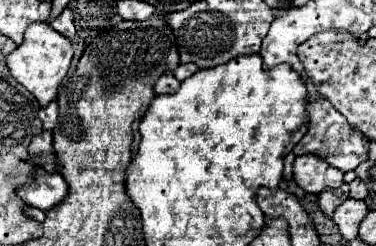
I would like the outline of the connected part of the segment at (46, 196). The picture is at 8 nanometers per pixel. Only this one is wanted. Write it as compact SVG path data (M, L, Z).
M36 170L36 180L22 184L18 188L18 194L26 204L40 210L50 210L58 202L62 202L62 198L66 198L68 184L58 172L50 174L44 170Z

